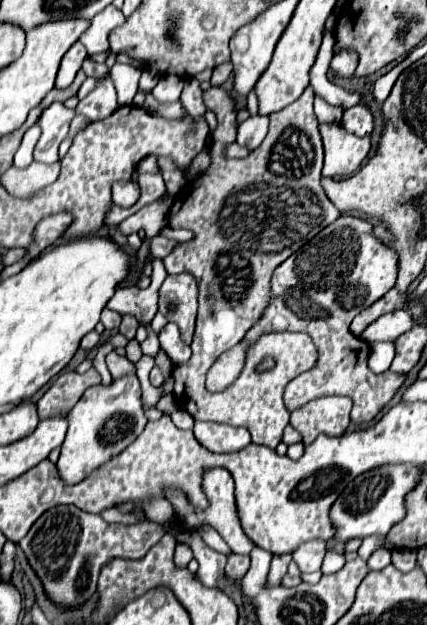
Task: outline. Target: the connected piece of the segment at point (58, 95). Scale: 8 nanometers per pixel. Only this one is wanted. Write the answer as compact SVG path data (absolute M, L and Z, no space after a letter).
M78 71L78 73L76 73L76 79L72 81L72 85L70 85L70 87L66 87L66 89L56 89L56 87L54 87L54 89L52 89L52 91L50 91L50 93L44 97L44 103L52 103L52 101L64 101L64 99L68 99L68 97L76 95L84 79L86 79L84 71Z

